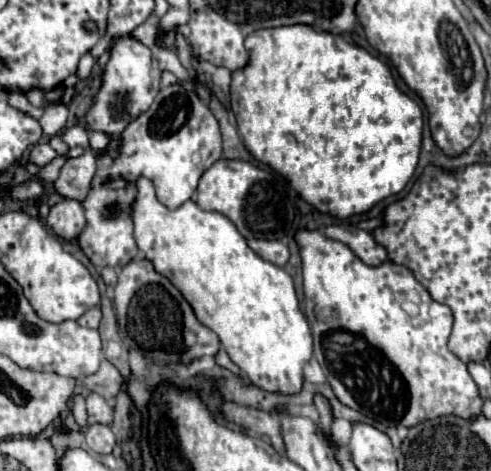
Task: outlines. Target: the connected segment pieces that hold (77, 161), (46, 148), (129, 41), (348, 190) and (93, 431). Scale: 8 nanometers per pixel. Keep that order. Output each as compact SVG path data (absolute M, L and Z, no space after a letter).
M87 150L85 154L77 158L69 158L59 174L59 180L55 182L55 190L69 200L83 202L89 194L91 180L97 172L97 162L95 162L95 152Z
M37 144L37 146L33 146L33 150L29 154L29 162L37 164L37 166L45 166L53 158L57 158L57 152L49 144Z
M121 36L111 42L109 60L103 68L103 80L93 96L93 104L87 108L83 118L83 128L87 132L105 132L109 136L107 148L103 148L99 154L115 158L121 148L121 132L139 116L143 114L153 98L159 92L159 80L161 70L157 66L157 60L153 58L153 52L141 44L133 36Z
M293 24L293 26L279 26L279 28L265 28L265 30L255 30L247 36L245 48L249 50L249 62L233 72L231 78L231 110L237 118L237 130L243 136L243 142L247 150L263 164L271 166L279 174L287 176L291 186L299 192L299 196L315 206L321 212L329 212L337 218L347 218L353 214L367 212L373 208L377 202L381 202L387 196L399 194L407 182L411 180L417 162L419 162L419 150L421 150L421 106L403 94L397 88L397 82L391 74L391 68L377 56L369 54L365 48L353 44L351 40L343 38L341 34L329 34L329 32L317 32L313 26L307 24Z
M93 424L85 430L87 446L97 454L111 454L115 446L115 434L105 424Z

